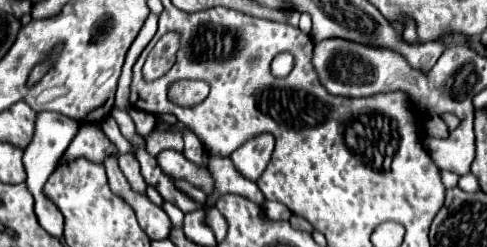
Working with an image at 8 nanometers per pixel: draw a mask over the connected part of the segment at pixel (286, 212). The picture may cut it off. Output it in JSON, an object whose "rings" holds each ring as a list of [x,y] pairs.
{"rings":[[[266,201],[264,203],[264,211],[270,219],[290,219],[292,213],[290,209],[286,209],[286,205],[282,203],[276,203],[276,201]]]}

